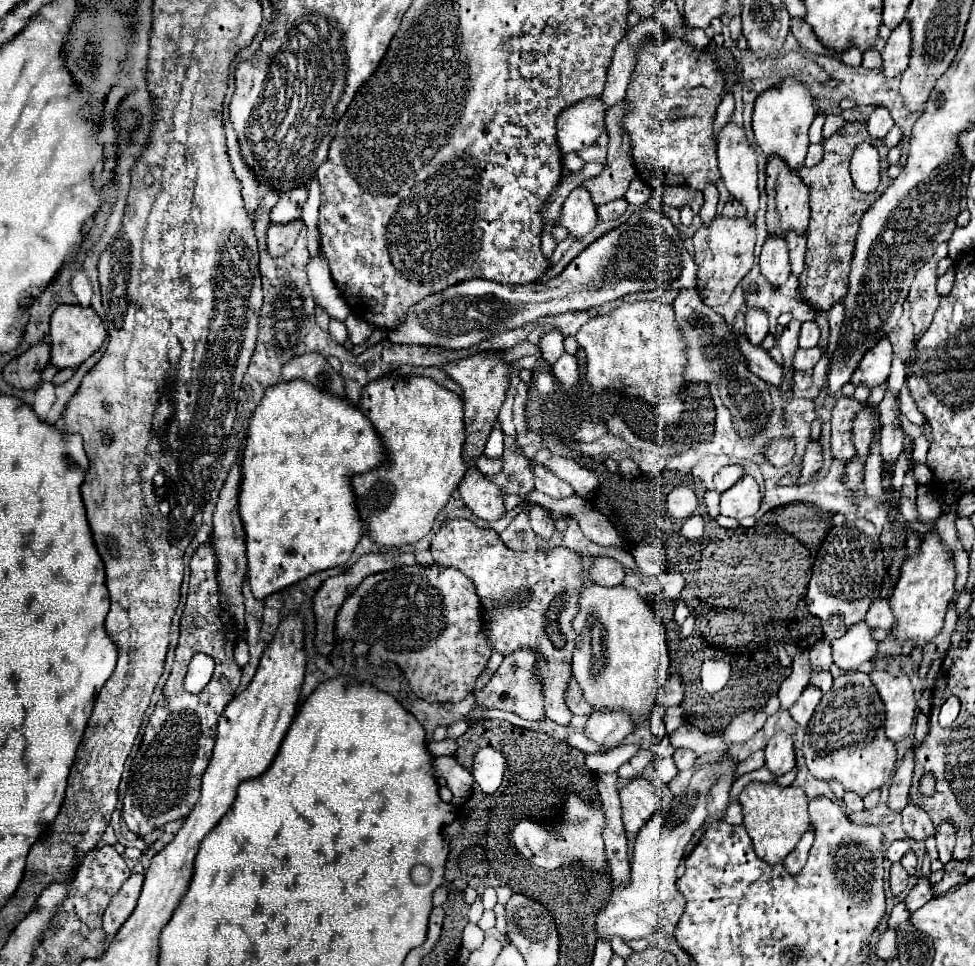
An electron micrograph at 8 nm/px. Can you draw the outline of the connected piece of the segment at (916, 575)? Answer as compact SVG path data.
M932 530L924 542L918 554L908 556L902 564L900 578L894 586L894 594L890 598L890 608L896 618L894 628L890 634L894 636L894 642L904 646L906 642L912 642L914 648L908 654L916 664L922 662L922 648L940 634L942 624L944 624L944 614L948 608L948 602L954 596L954 580L956 580L956 570L954 562L950 560L950 550L942 548L936 530Z

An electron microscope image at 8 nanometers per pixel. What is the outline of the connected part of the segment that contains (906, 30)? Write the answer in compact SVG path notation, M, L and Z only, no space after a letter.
M902 22L898 28L892 30L882 54L882 72L886 78L894 78L900 76L906 66L908 66L908 58L910 58L910 26L908 22Z

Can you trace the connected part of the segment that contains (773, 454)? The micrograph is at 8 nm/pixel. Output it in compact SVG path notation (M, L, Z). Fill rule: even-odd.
M780 436L774 438L772 442L768 442L768 446L764 448L764 456L766 460L776 466L776 468L786 468L790 466L792 458L794 458L794 438L792 436Z

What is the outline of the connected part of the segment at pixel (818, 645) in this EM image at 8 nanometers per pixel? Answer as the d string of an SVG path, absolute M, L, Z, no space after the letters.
M826 638L819 639L808 649L812 670L829 670L833 664L832 647Z

